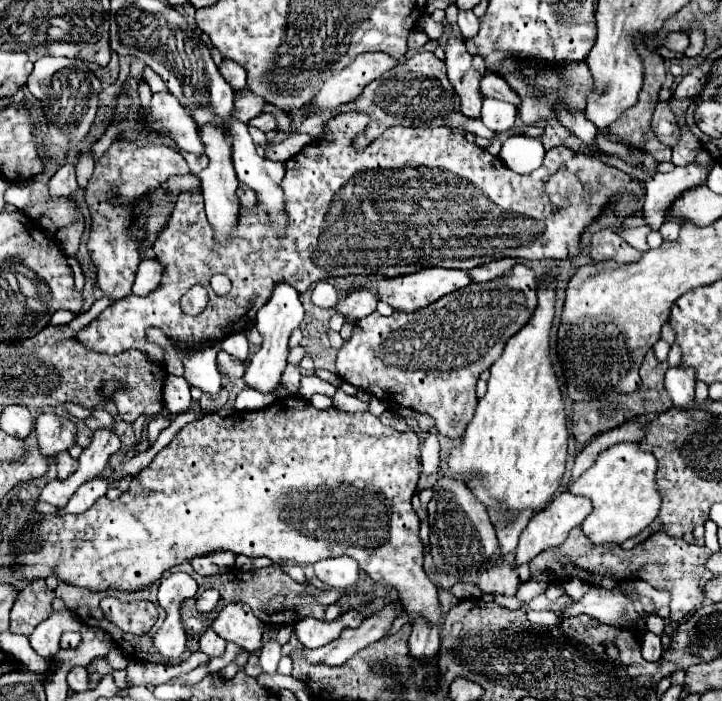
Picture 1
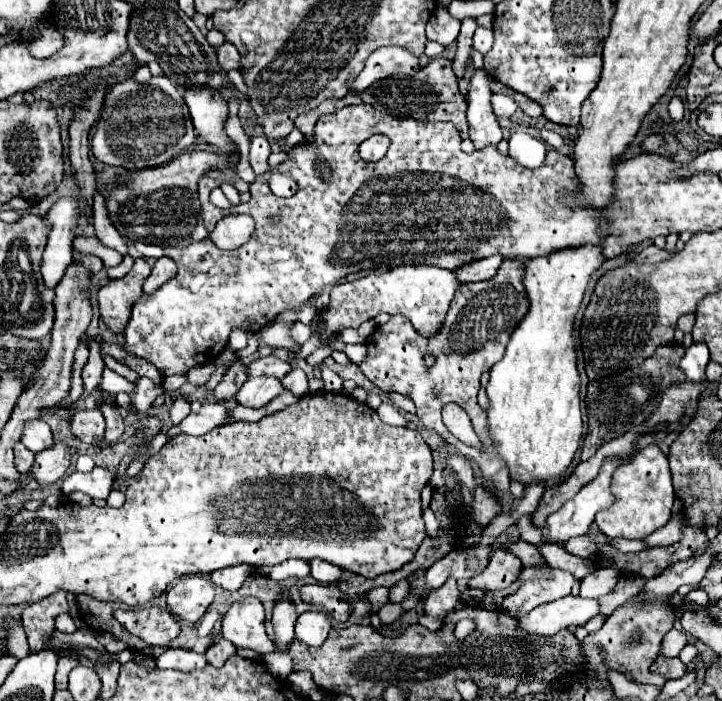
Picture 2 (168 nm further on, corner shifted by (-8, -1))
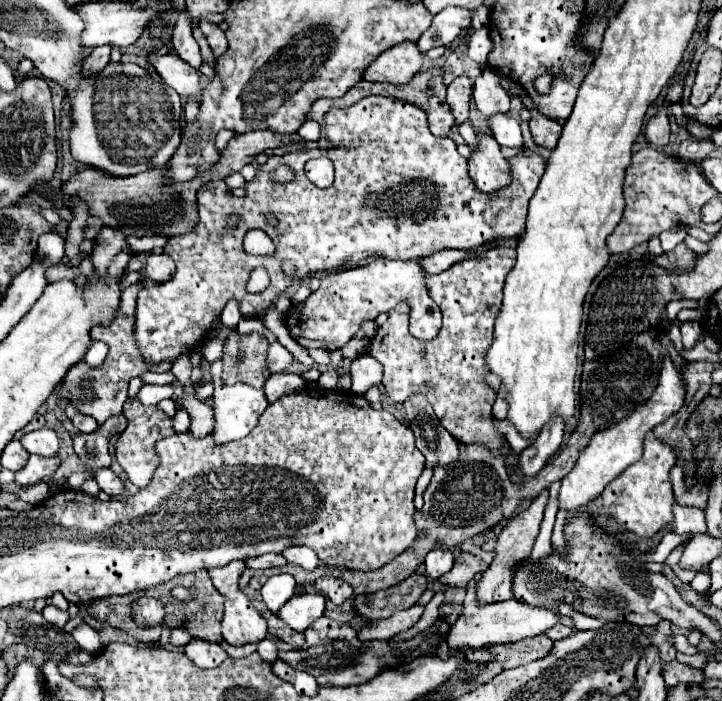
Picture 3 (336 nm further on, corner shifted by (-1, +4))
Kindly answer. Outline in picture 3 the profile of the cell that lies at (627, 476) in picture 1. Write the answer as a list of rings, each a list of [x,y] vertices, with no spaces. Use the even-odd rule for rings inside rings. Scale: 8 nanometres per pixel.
[[[652,432],[644,438],[642,458],[636,464],[628,466],[626,472],[620,474],[602,492],[602,506],[608,512],[608,516],[618,522],[620,528],[634,532],[642,538],[650,538],[660,528],[666,528],[674,520],[674,516],[672,516],[674,494],[672,494],[670,476],[668,476],[670,468],[674,466],[674,460],[676,460],[674,452],[666,444],[656,440]]]

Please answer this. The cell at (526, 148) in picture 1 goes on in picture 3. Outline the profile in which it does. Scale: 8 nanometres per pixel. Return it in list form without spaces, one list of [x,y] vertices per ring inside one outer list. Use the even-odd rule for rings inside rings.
[[[496,114],[490,118],[490,130],[492,136],[496,136],[500,146],[510,146],[510,148],[524,148],[524,138],[520,132],[518,120],[510,118],[508,114]]]

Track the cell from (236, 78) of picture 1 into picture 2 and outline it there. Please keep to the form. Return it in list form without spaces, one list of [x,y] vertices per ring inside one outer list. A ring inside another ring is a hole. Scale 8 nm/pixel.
[[[225,41],[223,45],[219,45],[215,49],[215,53],[217,53],[217,61],[219,61],[219,65],[221,65],[223,71],[239,69],[239,51],[235,49],[235,45],[231,45],[231,43]]]

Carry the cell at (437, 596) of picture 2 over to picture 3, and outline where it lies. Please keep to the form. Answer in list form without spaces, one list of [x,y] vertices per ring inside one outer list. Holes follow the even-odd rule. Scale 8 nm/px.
[[[436,548],[436,550],[428,552],[424,566],[426,566],[426,576],[430,580],[440,580],[448,570],[452,570],[454,556],[452,556],[452,552],[446,552],[444,548]]]

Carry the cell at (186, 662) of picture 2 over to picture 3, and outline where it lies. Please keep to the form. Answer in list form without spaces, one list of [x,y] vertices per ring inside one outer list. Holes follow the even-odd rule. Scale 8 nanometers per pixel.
[[[176,628],[170,634],[170,646],[174,646],[174,648],[184,648],[190,640],[192,640],[192,636],[182,628]]]

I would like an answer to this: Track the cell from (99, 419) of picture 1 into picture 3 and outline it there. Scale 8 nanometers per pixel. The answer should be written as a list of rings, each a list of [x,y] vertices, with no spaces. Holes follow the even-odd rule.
[[[76,414],[76,416],[72,418],[72,424],[74,424],[74,428],[76,428],[78,432],[94,432],[94,430],[98,428],[96,420],[94,420],[92,416],[86,416],[86,414]]]

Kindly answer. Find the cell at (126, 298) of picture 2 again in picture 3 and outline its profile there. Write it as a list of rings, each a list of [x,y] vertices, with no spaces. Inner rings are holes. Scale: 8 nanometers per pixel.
[[[140,284],[136,286],[128,286],[126,290],[122,290],[120,296],[120,304],[118,304],[118,312],[120,314],[120,346],[112,344],[112,354],[106,356],[102,368],[90,368],[84,360],[80,360],[78,364],[74,364],[66,378],[62,380],[62,390],[60,396],[74,402],[78,406],[78,410],[82,414],[92,416],[98,424],[104,424],[110,416],[118,416],[122,414],[122,406],[128,398],[128,380],[134,376],[140,376],[142,372],[152,371],[157,373],[167,372],[171,370],[170,362],[162,362],[156,366],[150,366],[144,362],[144,358],[140,356],[132,332],[134,332],[134,308],[136,308],[136,294],[140,292]]]

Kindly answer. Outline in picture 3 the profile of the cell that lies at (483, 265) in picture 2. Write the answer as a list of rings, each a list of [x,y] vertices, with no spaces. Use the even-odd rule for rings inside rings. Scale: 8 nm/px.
[[[440,250],[436,252],[436,256],[428,256],[428,258],[422,258],[418,260],[422,264],[422,268],[428,272],[428,274],[440,274],[448,268],[452,268],[452,264],[460,262],[460,260],[466,260],[466,256],[482,256],[484,252],[482,250],[470,250],[470,252],[460,252],[460,250]]]

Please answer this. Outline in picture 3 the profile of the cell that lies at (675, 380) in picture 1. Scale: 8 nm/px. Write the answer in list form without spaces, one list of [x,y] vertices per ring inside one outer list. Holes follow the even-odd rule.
[[[684,322],[680,326],[682,330],[682,342],[684,342],[684,350],[692,350],[700,338],[702,338],[702,326],[700,322]]]

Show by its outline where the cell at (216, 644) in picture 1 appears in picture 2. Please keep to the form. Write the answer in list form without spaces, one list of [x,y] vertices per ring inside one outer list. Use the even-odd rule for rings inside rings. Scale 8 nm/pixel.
[[[219,639],[215,645],[211,645],[207,651],[205,651],[205,657],[207,657],[207,663],[213,665],[213,667],[223,667],[225,661],[235,655],[235,645],[227,639]]]

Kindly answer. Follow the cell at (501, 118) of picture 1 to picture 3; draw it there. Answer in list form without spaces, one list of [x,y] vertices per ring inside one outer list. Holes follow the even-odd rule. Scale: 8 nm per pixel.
[[[484,68],[474,84],[474,102],[484,116],[508,112],[510,96],[500,86],[500,76],[492,68]]]

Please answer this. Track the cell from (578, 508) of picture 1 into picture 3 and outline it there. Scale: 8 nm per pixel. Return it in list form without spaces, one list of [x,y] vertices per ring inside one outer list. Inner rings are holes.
[[[664,360],[662,372],[660,372],[660,382],[658,382],[652,398],[644,406],[636,408],[636,412],[630,418],[624,418],[618,424],[614,424],[612,428],[600,430],[600,432],[596,432],[596,436],[592,436],[588,448],[580,454],[576,466],[562,478],[562,488],[558,492],[558,508],[566,510],[570,514],[578,514],[586,506],[590,506],[604,492],[604,488],[612,480],[616,480],[616,476],[620,476],[630,464],[640,460],[644,436],[656,424],[662,424],[672,414],[676,414],[682,408],[682,404],[684,404],[684,384],[682,384],[680,370],[670,360]]]

